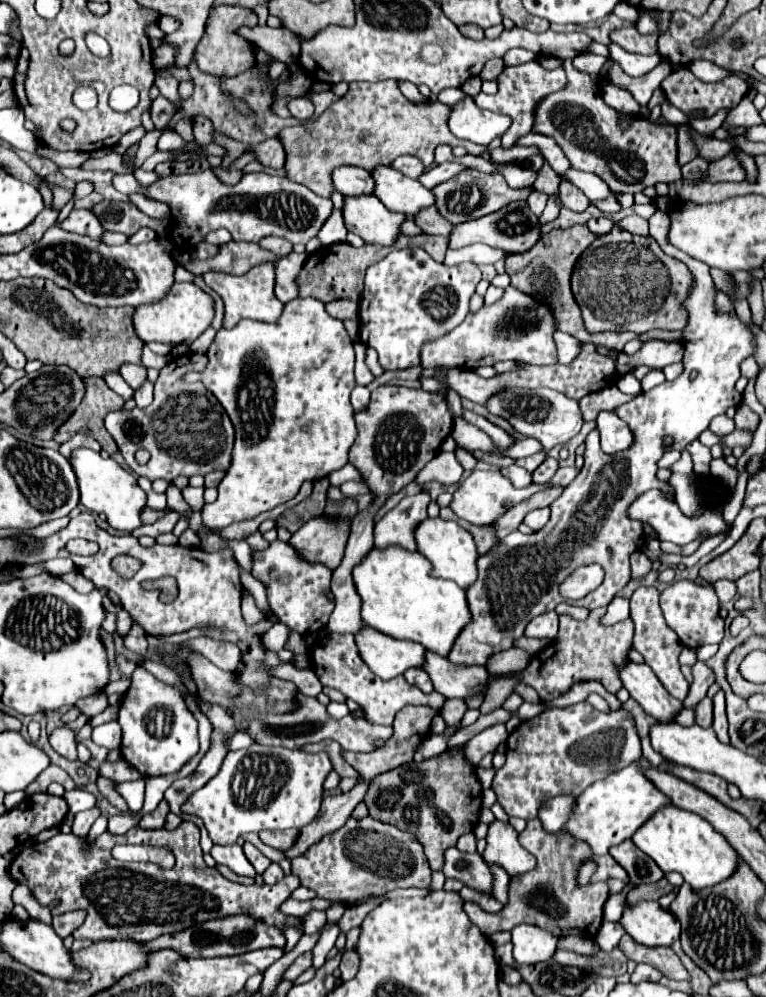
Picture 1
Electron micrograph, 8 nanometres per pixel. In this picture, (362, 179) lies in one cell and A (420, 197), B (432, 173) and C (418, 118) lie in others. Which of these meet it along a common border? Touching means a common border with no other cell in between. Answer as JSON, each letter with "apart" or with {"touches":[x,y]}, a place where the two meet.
{"A":{"touches":[373,182]},"B":"apart","C":{"touches":[345,166]}}

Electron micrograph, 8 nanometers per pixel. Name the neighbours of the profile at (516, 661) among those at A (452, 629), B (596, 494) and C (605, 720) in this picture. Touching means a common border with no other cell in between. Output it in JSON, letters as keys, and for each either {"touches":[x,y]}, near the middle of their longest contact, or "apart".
{"A":"apart","B":{"touches":[496,653]},"C":"apart"}

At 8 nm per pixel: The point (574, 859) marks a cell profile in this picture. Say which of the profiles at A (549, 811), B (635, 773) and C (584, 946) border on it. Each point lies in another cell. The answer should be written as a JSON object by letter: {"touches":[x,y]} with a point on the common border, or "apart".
{"A":{"touches":[545,828]},"B":{"touches":[580,839]},"C":{"touches":[577,935]}}

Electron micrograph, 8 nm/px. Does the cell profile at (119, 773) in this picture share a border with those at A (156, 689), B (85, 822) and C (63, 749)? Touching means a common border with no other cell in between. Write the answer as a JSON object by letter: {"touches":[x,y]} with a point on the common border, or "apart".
{"A":{"touches":[132,767]},"B":"apart","C":"apart"}

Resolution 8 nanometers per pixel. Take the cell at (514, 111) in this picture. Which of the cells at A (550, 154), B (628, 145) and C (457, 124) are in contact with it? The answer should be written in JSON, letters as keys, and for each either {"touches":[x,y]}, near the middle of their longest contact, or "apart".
{"A":{"touches":[523,137]},"B":{"touches":[548,95]},"C":{"touches":[495,112]}}

